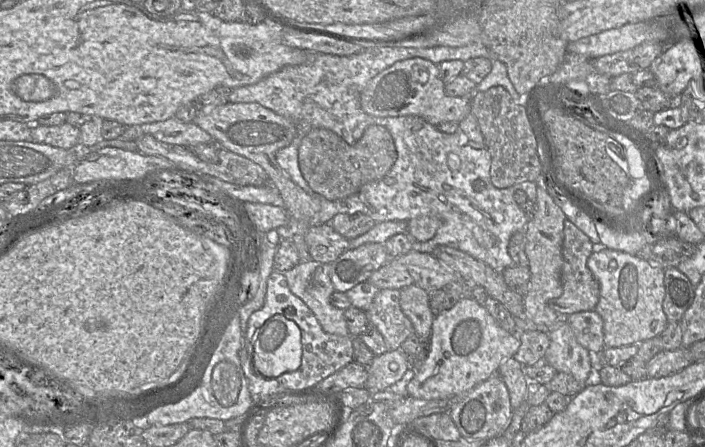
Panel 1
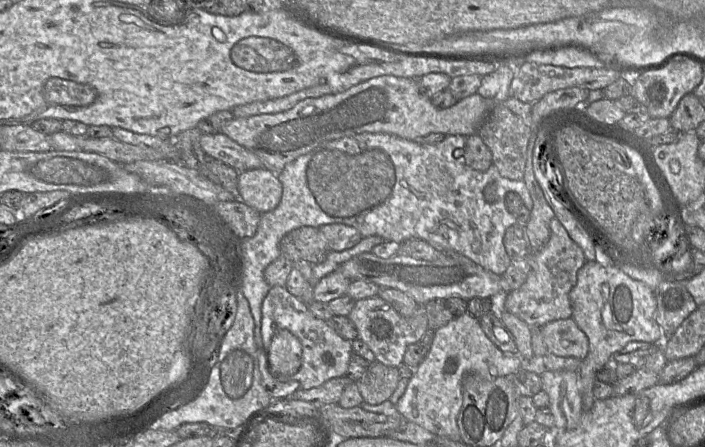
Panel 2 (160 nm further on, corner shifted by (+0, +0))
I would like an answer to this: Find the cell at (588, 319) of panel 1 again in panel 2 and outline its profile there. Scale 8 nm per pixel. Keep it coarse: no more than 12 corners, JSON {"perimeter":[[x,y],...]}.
{"perimeter":[[572,318],[545,324],[548,353],[581,361],[588,338]]}

